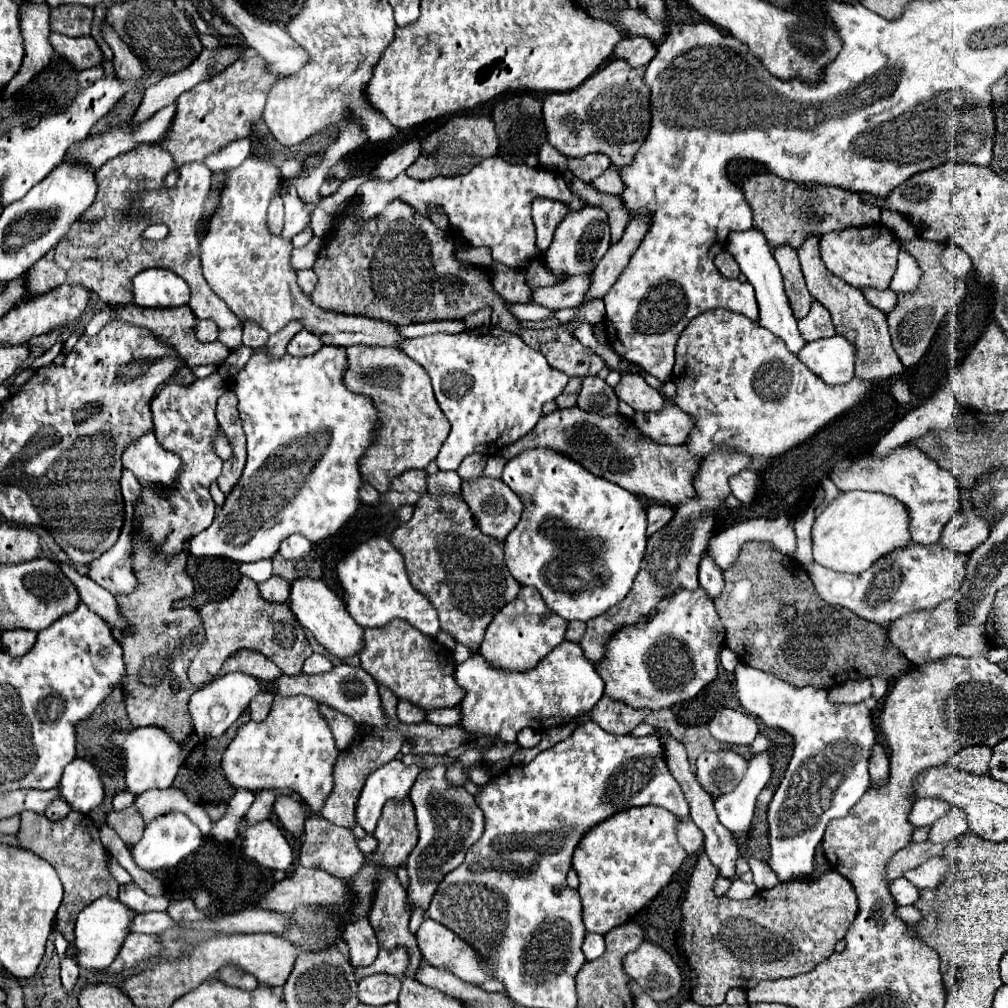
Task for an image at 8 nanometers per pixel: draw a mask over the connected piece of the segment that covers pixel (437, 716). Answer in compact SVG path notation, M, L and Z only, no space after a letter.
M444 708L444 710L432 710L428 712L428 722L438 724L438 726L456 726L460 724L460 708Z

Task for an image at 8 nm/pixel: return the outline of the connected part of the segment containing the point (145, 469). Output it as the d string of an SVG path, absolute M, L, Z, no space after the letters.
M154 430L128 444L122 452L122 466L134 472L142 486L172 488L180 476L180 456L160 448Z

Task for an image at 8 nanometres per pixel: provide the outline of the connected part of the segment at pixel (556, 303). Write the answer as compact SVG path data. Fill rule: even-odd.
M592 274L570 276L568 280L562 280L550 288L538 288L538 290L534 290L532 302L542 304L552 310L578 308L584 302L584 292L588 290L588 280L592 280Z

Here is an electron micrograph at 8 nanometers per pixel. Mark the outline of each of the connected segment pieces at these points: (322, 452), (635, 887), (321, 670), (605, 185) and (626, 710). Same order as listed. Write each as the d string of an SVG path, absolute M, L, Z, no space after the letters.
M322 346L318 352L304 356L304 358L296 358L296 356L280 356L280 360L272 360L272 356L264 356L264 350L256 350L250 360L246 362L246 366L228 378L228 388L236 394L238 398L238 412L240 412L240 422L248 440L248 460L246 460L246 468L242 474L242 480L236 484L236 488L226 496L224 506L216 512L216 518L212 522L210 528L206 528L204 532L192 536L190 540L190 554L192 556L224 556L224 558L232 558L236 562L258 562L264 558L270 558L276 554L280 542L284 538L288 538L290 534L302 534L312 542L320 542L332 534L336 534L346 522L350 522L362 508L362 500L360 500L360 488L364 486L364 478L360 472L360 458L364 456L364 452L372 446L376 432L380 428L380 414L376 412L376 406L372 404L372 400L368 396L362 394L354 394L344 386L344 372L348 370L348 358L346 358L346 350L340 346Z
M660 806L628 808L594 826L574 852L572 866L578 872L582 898L582 918L588 932L606 934L612 928L634 918L682 866L686 852L676 840L676 822L680 818Z
M312 654L306 662L304 662L304 674L326 674L334 668L332 660L320 654Z
M610 166L602 176L598 176L598 178L592 182L592 186L598 188L600 192L616 194L616 196L620 196L620 194L624 192L622 180L620 180L620 172L618 172L614 166Z
M608 698L598 700L598 704L590 712L590 720L598 722L606 732L610 734L630 734L632 728L636 728L650 710L634 710L626 704L612 702Z

